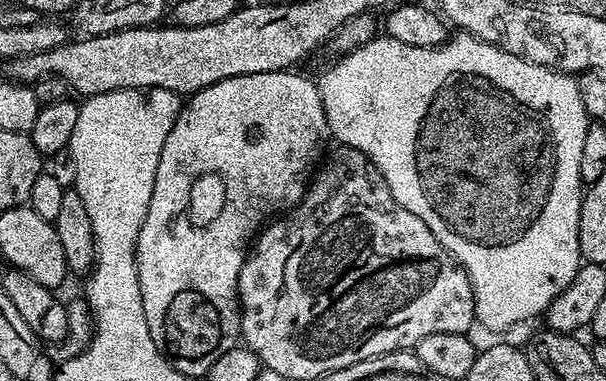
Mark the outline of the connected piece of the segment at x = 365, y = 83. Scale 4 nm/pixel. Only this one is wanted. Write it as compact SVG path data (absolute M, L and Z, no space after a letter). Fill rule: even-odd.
M459 31L446 43L434 45L432 49L429 47L409 47L409 43L397 43L397 39L392 37L376 35L373 40L361 47L357 47L352 53L344 53L338 59L335 59L335 62L324 71L323 78L318 78L317 84L321 95L321 103L325 107L325 119L327 120L330 136L332 138L335 136L340 141L338 143L340 146L356 149L365 154L377 167L377 171L381 171L385 183L389 183L389 191L393 191L395 204L405 207L405 211L413 211L413 215L417 215L417 219L421 219L425 223L425 227L429 227L429 231L433 231L433 235L437 235L439 242L462 265L473 287L476 322L480 326L483 324L487 329L511 329L514 325L519 325L522 321L527 321L530 317L537 316L538 313L539 316L546 314L547 308L553 303L553 299L557 299L557 295L561 295L561 291L565 291L565 287L569 287L569 283L573 283L581 264L579 256L579 220L581 219L581 203L585 192L585 186L581 179L581 150L583 150L585 144L585 131L589 124L589 118L585 111L585 103L579 90L578 80L570 73L558 73L555 69L546 69L543 65L526 61L524 57L518 57L509 51L505 51L499 45L491 45L487 41L480 41L479 38L472 37L469 33Z

